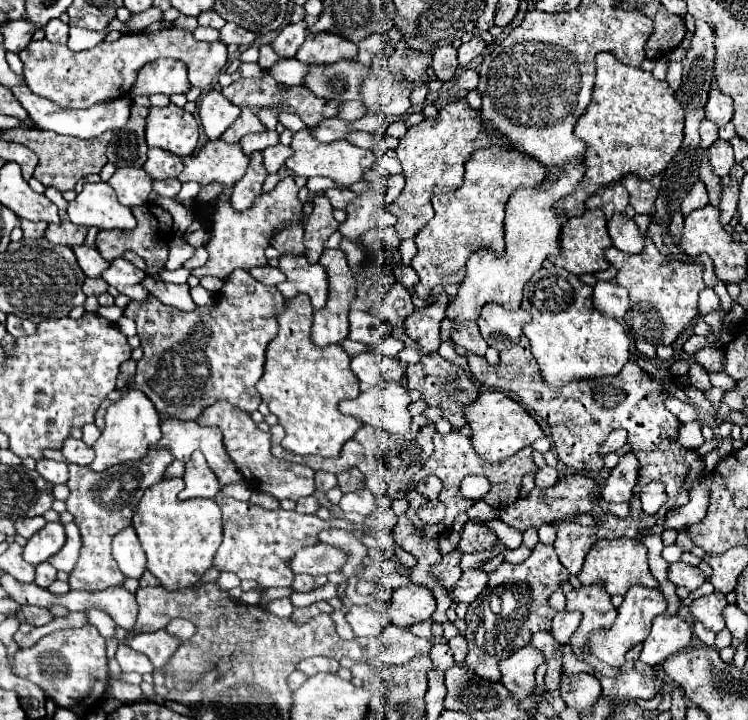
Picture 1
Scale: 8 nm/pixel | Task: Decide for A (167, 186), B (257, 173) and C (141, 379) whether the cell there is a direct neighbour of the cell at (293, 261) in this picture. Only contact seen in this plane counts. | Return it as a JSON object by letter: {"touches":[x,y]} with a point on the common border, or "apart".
{"A":"apart","B":"apart","C":{"touches":[281,292]}}

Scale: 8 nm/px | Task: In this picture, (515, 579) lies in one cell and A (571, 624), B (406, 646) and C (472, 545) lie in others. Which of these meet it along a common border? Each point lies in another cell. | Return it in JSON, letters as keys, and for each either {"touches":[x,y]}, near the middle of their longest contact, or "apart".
{"A":{"touches":[551,622]},"B":"apart","C":"apart"}

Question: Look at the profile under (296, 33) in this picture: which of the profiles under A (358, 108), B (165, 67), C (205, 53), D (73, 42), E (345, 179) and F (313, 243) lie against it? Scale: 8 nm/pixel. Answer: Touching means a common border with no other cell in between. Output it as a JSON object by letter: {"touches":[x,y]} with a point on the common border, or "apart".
{"A":"apart","B":"apart","C":"apart","D":"apart","E":"apart","F":"apart"}

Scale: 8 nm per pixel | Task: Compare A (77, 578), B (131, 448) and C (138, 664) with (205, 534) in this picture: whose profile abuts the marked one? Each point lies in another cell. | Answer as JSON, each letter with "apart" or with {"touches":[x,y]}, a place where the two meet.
{"A":{"touches":[142,497]},"B":"apart","C":"apart"}

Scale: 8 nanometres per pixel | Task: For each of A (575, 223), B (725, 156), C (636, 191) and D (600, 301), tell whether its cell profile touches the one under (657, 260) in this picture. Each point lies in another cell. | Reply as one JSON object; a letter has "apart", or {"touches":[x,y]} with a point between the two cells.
{"A":{"touches":[605,255]},"B":"apart","C":{"touches":[644,213]},"D":{"touches":[628,296]}}

